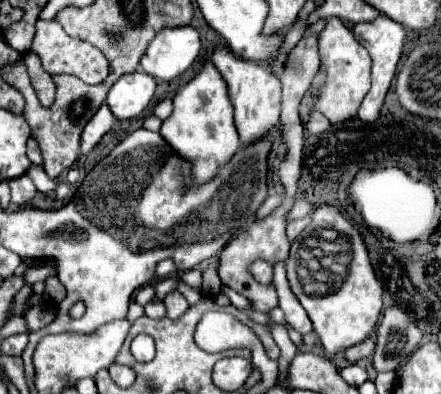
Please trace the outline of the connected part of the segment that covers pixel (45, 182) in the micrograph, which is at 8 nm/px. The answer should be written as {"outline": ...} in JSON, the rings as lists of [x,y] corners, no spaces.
{"outline":[[[32,164],[26,172],[26,175],[30,177],[38,191],[47,193],[56,190],[56,181],[48,177],[43,166]]]}

